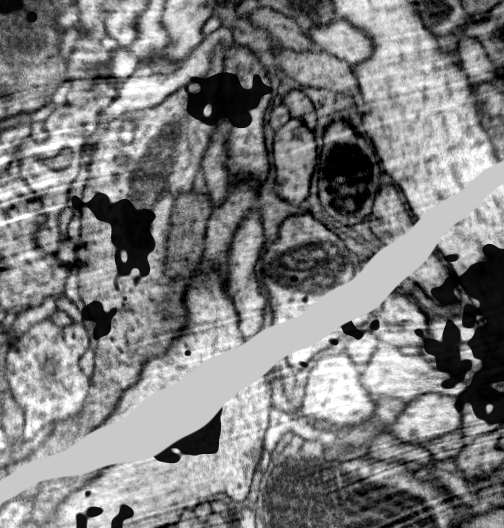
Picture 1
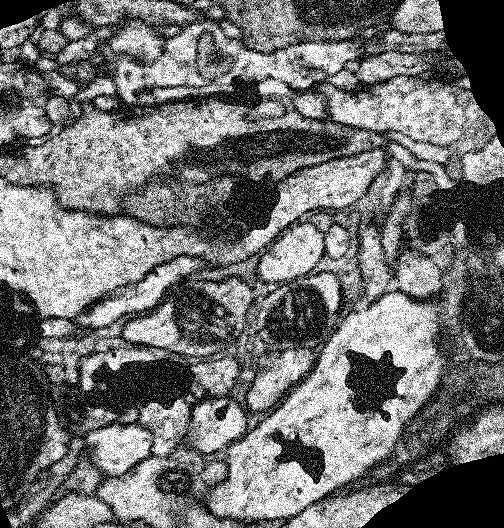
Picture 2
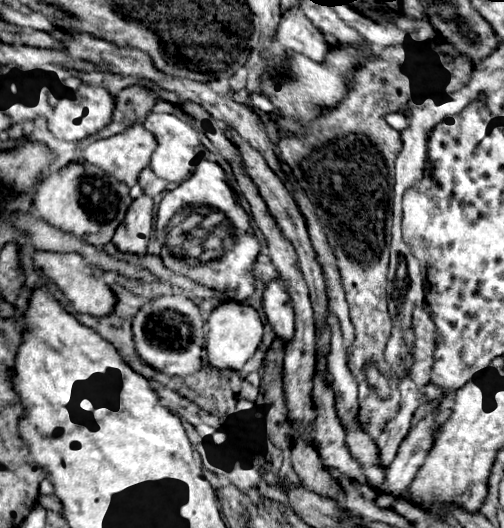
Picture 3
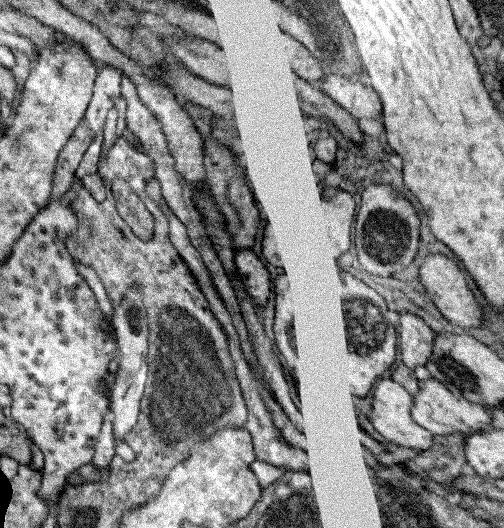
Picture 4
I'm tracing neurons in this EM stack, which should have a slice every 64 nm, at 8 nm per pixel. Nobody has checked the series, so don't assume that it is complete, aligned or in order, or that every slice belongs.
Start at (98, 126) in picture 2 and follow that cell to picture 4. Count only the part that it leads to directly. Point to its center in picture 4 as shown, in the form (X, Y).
(193, 387)

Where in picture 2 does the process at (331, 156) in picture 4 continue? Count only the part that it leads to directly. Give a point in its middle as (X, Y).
(335, 244)

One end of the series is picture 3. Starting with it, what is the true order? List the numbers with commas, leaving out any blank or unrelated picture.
3, 4, 1, 2

